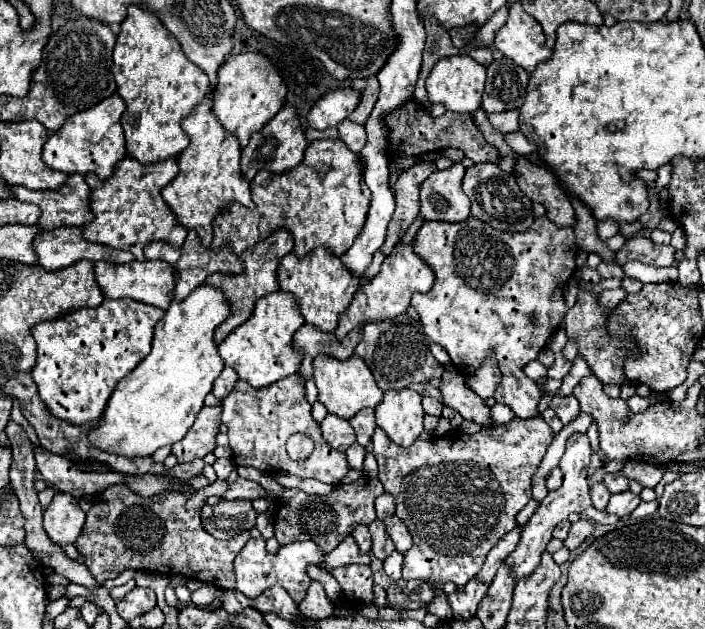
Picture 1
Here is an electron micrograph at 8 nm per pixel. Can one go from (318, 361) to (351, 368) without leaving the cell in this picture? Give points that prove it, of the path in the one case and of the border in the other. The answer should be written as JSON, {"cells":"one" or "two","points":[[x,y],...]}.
{"cells":"one","points":[[335,365]]}

